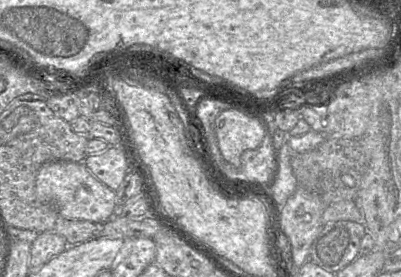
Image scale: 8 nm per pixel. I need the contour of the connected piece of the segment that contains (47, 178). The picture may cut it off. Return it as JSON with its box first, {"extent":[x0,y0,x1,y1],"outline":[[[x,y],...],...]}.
{"extent":[35,161,116,224],"outline":[[[49,161],[42,164],[35,191],[41,200],[52,204],[64,217],[102,224],[114,216],[116,192],[97,179],[83,162]]]}

